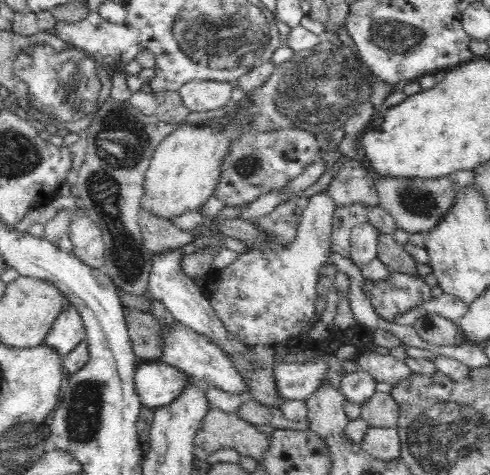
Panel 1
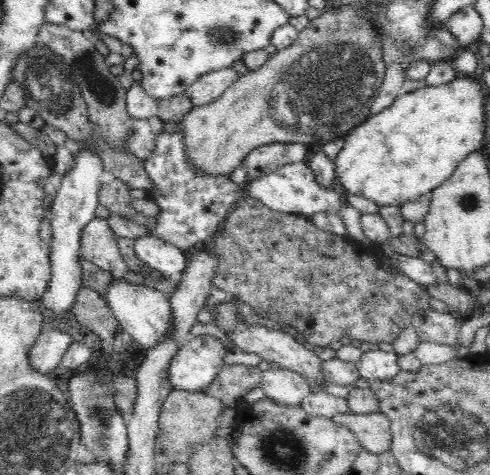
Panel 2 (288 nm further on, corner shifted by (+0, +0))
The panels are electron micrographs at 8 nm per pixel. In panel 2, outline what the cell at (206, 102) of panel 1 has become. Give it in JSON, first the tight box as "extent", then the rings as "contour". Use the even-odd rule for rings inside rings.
{"extent":[184,66,242,106],"contour":[[[228,66],[216,72],[208,72],[200,76],[184,94],[192,100],[194,106],[208,106],[216,102],[232,84],[236,84],[242,76],[238,76],[236,68]]]}

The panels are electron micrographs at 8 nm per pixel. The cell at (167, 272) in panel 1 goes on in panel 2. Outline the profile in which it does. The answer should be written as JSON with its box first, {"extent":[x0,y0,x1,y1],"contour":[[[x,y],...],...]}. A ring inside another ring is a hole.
{"extent":[134,234,188,282],"contour":[[[156,234],[140,236],[134,244],[134,250],[138,254],[138,260],[142,260],[150,268],[162,272],[172,282],[180,282],[180,278],[188,266],[186,258],[182,256],[182,250],[164,242]]]}

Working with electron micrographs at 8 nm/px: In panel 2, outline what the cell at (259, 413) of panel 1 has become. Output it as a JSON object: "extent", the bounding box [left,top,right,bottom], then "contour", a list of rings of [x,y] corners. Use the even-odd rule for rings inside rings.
{"extent":[334,412,392,454],"contour":[[[380,412],[336,414],[334,422],[346,426],[358,438],[362,450],[382,454],[392,448],[392,422]]]}

